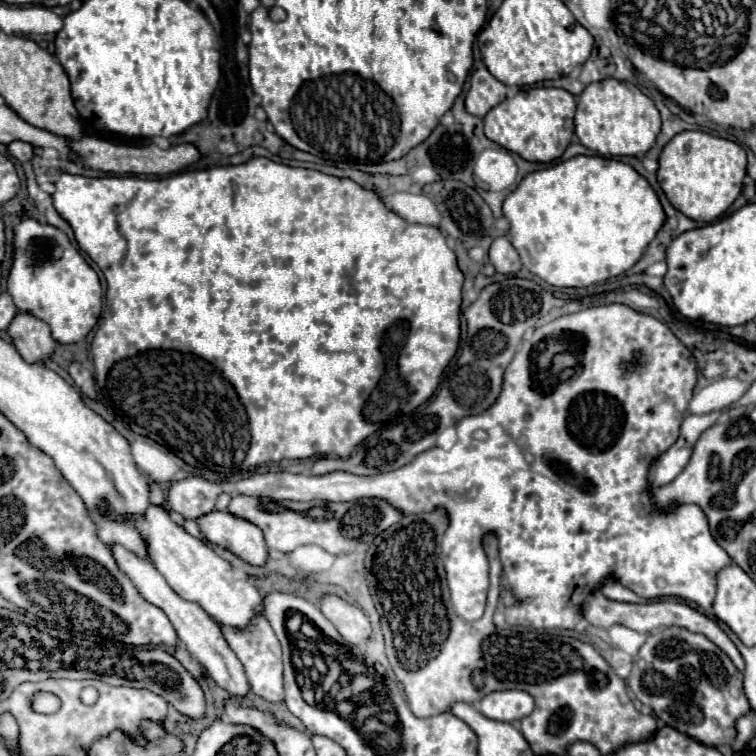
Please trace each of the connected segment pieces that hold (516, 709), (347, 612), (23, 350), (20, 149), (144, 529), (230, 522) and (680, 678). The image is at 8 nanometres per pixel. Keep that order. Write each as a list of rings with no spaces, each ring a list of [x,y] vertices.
[[[494,691],[480,701],[480,713],[494,721],[512,723],[532,713],[534,699],[524,691]]]
[[[324,595],[320,599],[320,611],[334,623],[338,633],[350,645],[358,645],[360,641],[368,641],[372,637],[372,625],[368,617],[356,605],[350,605],[338,595]]]
[[[18,313],[14,317],[8,327],[8,335],[16,351],[28,363],[38,363],[42,359],[46,361],[56,351],[56,341],[52,339],[48,325],[28,313]]]
[[[12,141],[12,143],[8,143],[8,155],[16,157],[16,159],[22,161],[22,163],[32,159],[32,155],[34,155],[32,149],[34,149],[34,147],[28,145],[26,141]]]
[[[150,505],[146,515],[134,519],[142,537],[148,541],[150,563],[182,599],[198,603],[216,623],[236,631],[244,631],[256,615],[264,613],[264,605],[260,605],[260,601],[264,601],[260,591],[248,579],[240,579],[234,567],[218,557],[206,543],[178,527],[164,507]]]
[[[220,511],[200,517],[198,525],[210,543],[232,551],[254,567],[266,565],[268,547],[262,531],[256,525]]]
[[[664,627],[648,635],[636,655],[636,667],[628,677],[628,687],[660,721],[708,747],[734,741],[734,721],[746,715],[750,705],[742,689],[742,673],[710,639],[684,627]]]

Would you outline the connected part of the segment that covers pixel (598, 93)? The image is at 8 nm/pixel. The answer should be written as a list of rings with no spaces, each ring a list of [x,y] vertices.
[[[602,79],[596,83],[590,83],[582,95],[576,97],[576,115],[574,115],[574,131],[580,139],[580,143],[592,151],[596,151],[602,157],[622,157],[622,155],[642,155],[646,153],[660,133],[660,113],[652,99],[648,99],[636,85],[620,81],[620,79]]]

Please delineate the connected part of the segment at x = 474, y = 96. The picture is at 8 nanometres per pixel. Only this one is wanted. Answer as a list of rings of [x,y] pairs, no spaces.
[[[478,67],[470,75],[470,89],[466,93],[466,111],[484,117],[494,105],[508,97],[508,87],[498,81],[486,67]]]

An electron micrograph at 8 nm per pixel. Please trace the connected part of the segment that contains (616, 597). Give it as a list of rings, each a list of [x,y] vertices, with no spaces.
[[[604,579],[600,591],[612,599],[612,601],[626,601],[626,603],[644,603],[642,597],[638,597],[636,593],[632,593],[628,587],[620,585],[620,581],[616,579]]]

